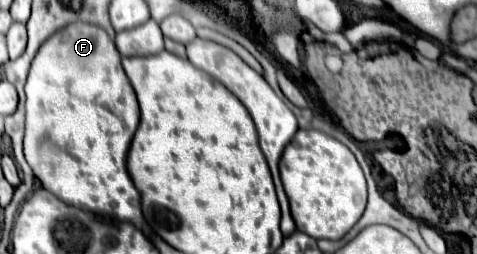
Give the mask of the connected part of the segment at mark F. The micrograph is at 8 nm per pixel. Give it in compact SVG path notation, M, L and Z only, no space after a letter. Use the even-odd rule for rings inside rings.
M76 22L76 24L68 24L66 28L58 30L56 34L52 34L38 50L38 54L34 56L32 60L32 66L30 66L30 74L28 74L28 82L26 82L26 136L24 136L24 156L26 156L26 162L30 164L34 176L40 180L42 188L46 188L48 192L52 192L56 198L60 198L62 202L66 202L68 206L76 206L80 210L86 210L86 212L94 212L98 216L110 216L110 218L116 218L122 222L132 222L136 228L140 228L148 238L154 234L150 230L150 226L146 224L144 216L142 216L142 204L140 204L140 192L136 190L128 170L126 170L126 154L128 154L128 148L130 148L130 142L132 142L132 136L138 128L138 120L140 120L140 110L138 110L138 102L136 102L136 94L134 94L134 88L130 86L124 70L122 70L122 64L120 64L120 54L114 46L114 42L108 38L108 34L94 26L94 24L84 24L84 22Z

